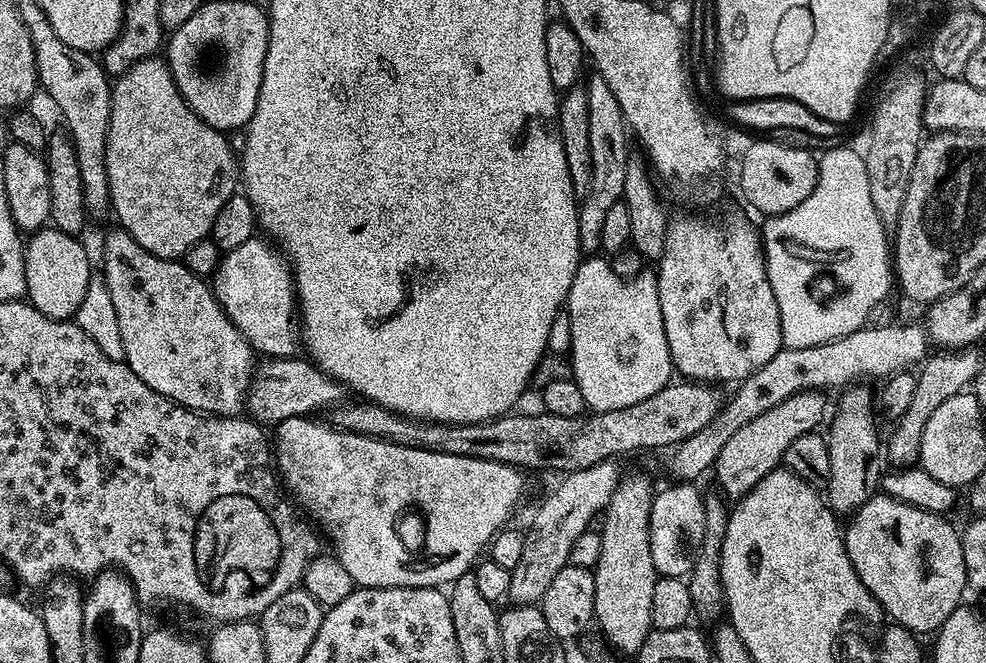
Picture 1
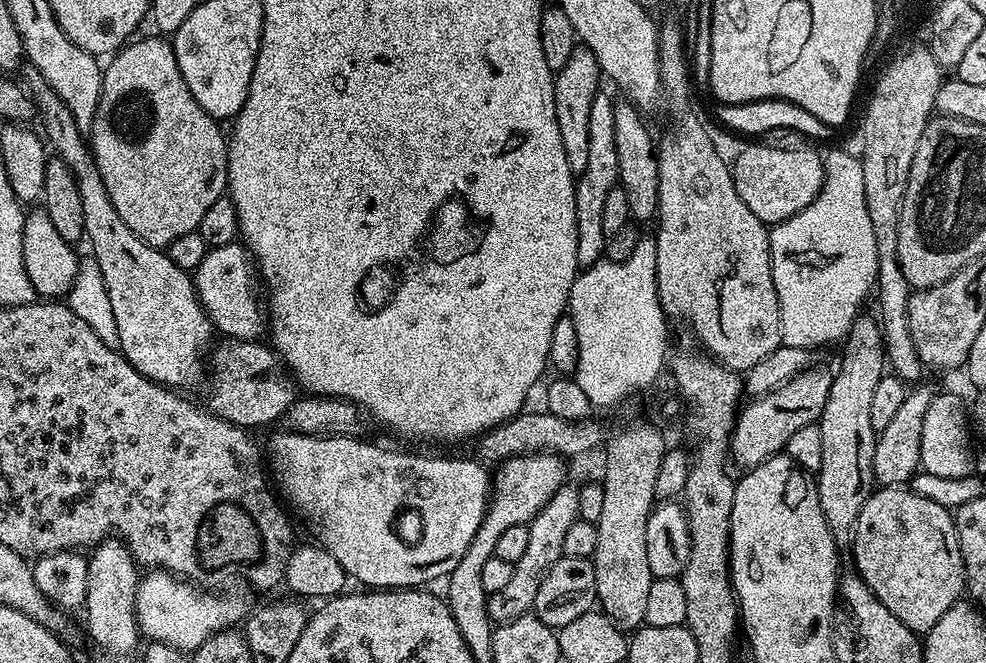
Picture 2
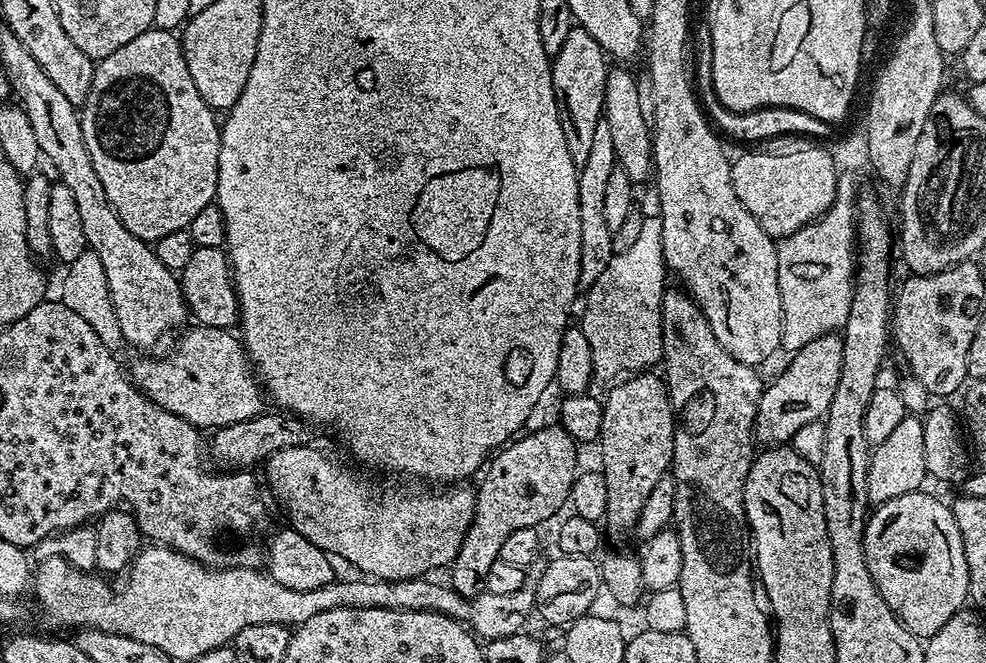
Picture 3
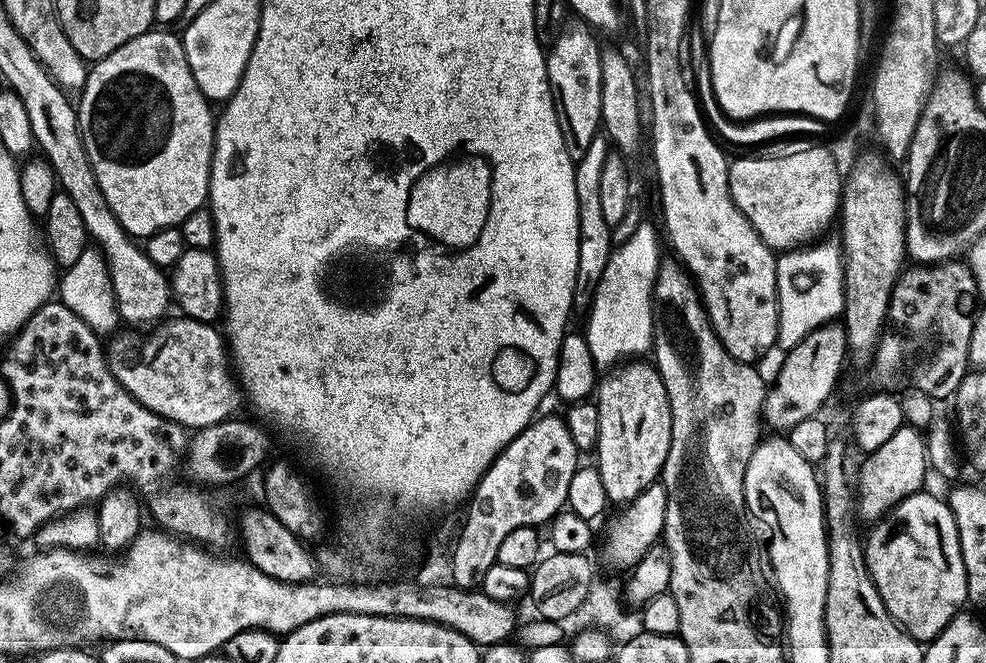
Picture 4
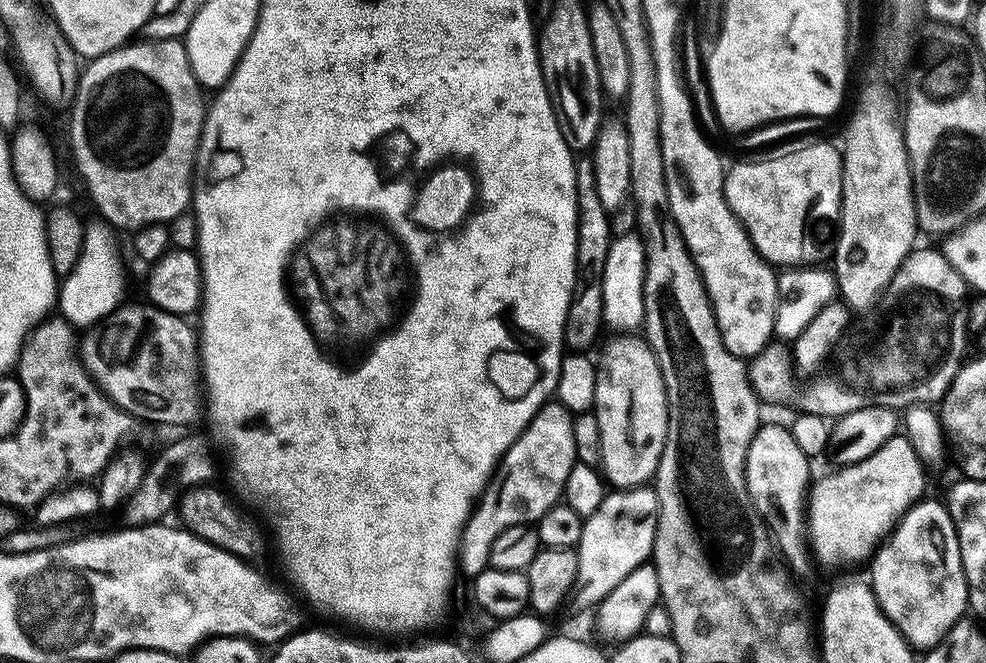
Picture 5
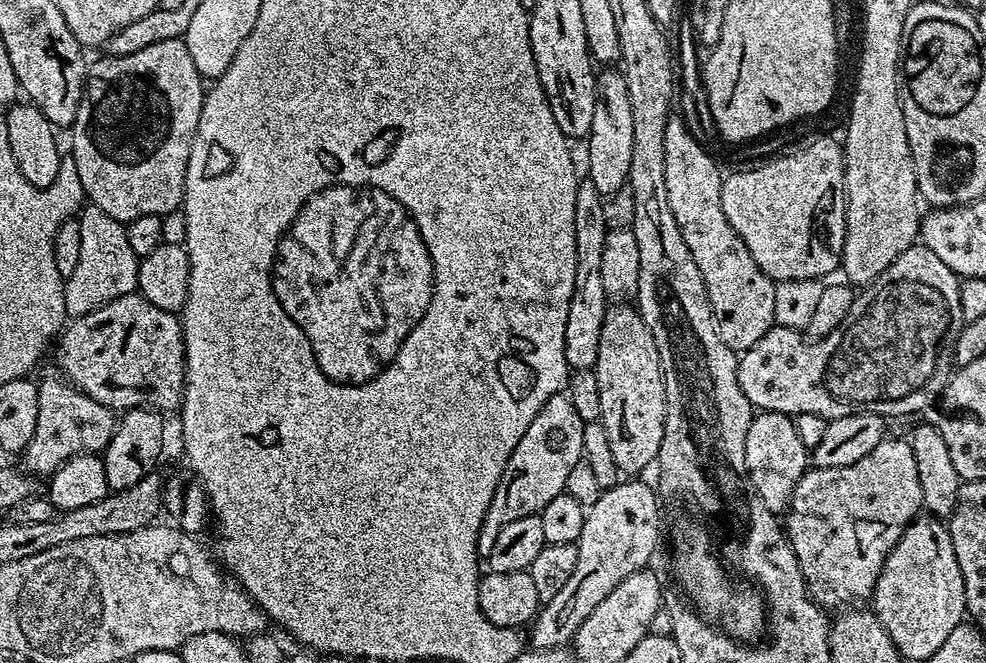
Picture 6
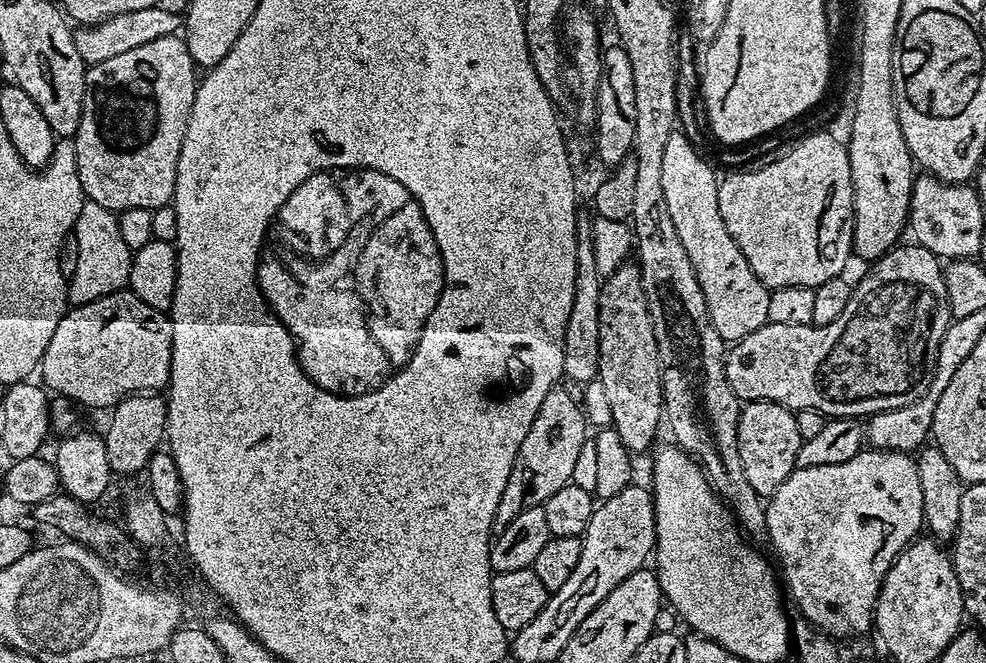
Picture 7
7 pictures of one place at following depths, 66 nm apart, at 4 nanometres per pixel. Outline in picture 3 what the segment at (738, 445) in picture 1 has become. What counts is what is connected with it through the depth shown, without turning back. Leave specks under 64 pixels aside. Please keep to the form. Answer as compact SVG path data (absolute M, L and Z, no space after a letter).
M836 332L814 338L814 342L806 342L806 346L791 353L783 374L761 391L754 429L755 439L759 443L761 440L764 446L787 445L794 433L801 426L806 426L806 422L827 417L838 378L842 374L843 353L844 337Z

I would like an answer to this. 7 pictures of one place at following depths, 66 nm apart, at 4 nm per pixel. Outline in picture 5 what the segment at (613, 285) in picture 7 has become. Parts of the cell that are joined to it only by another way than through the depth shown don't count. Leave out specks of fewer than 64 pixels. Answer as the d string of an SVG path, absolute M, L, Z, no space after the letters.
M636 334L613 336L600 360L598 356L596 369L594 411L602 442L600 468L613 489L632 489L647 485L655 477L666 446L668 395L658 358L647 339Z

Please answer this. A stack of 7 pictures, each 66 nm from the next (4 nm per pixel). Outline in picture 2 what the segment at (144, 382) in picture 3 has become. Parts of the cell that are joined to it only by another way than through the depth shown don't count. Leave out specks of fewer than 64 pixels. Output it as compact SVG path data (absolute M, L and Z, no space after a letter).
M225 339L224 344L217 343L212 356L212 393L208 396L207 411L215 416L221 416L226 422L237 424L239 428L257 430L272 424L276 419L287 413L288 407L298 399L298 384L291 372L288 371L283 360L267 343L254 340Z

